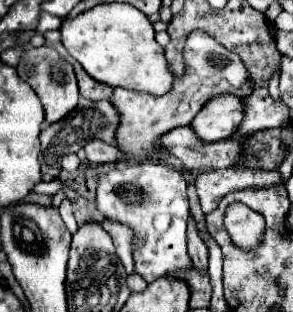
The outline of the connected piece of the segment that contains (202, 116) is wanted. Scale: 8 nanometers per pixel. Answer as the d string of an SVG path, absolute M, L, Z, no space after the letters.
M224 94L208 100L200 114L192 120L192 128L204 142L216 142L232 136L244 118L244 98Z

